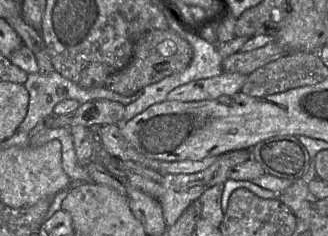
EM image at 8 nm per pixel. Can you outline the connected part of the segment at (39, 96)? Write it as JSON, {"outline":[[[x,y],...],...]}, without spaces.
{"outline":[[[53,70],[50,74],[43,76],[39,72],[28,74],[27,80],[24,83],[24,87],[29,93],[29,105],[25,119],[19,125],[17,132],[28,132],[36,126],[36,124],[43,118],[53,114],[54,107],[61,101],[66,99],[74,99],[80,104],[86,103],[94,99],[106,99],[123,104],[124,106],[136,101],[143,93],[143,90],[139,90],[134,95],[122,96],[116,92],[108,90],[105,87],[97,88],[83,88],[73,81],[63,77],[56,70]]]}

